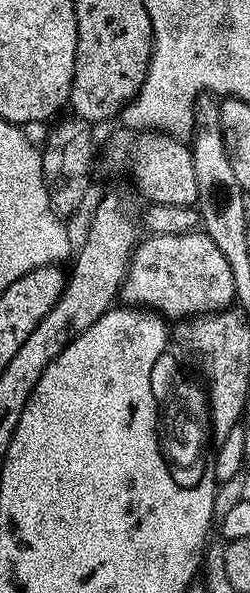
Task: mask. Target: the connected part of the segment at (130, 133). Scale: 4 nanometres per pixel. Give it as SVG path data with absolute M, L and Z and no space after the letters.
M117 130L110 138L103 158L109 171L121 174L131 171L138 190L150 203L182 206L198 203L197 176L191 149L184 141L159 131Z

